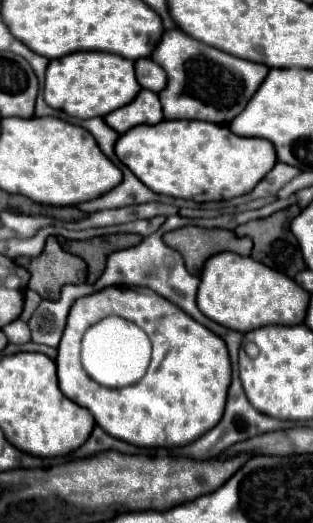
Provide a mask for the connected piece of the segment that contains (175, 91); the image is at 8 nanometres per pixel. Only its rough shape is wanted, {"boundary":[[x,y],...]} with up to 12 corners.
{"boundary":[[179,28],[151,58],[167,120],[225,126],[269,72]]}

